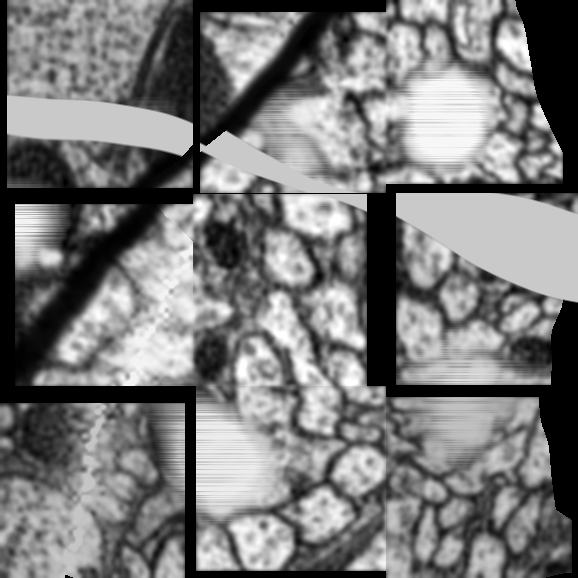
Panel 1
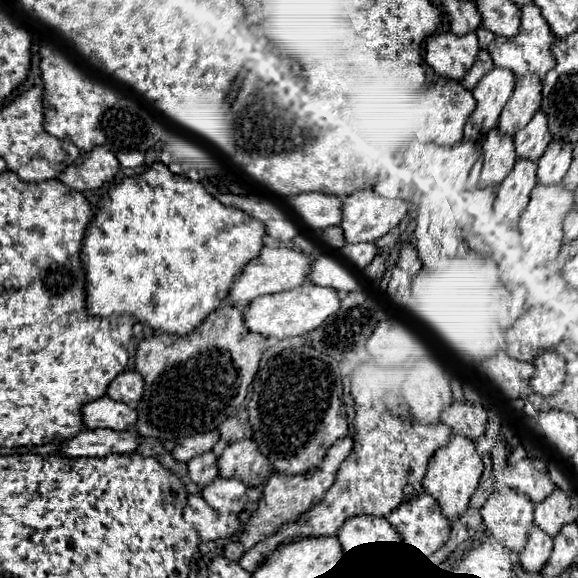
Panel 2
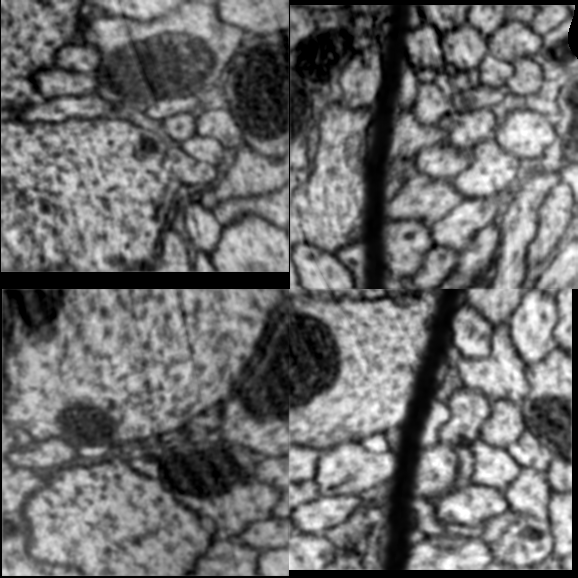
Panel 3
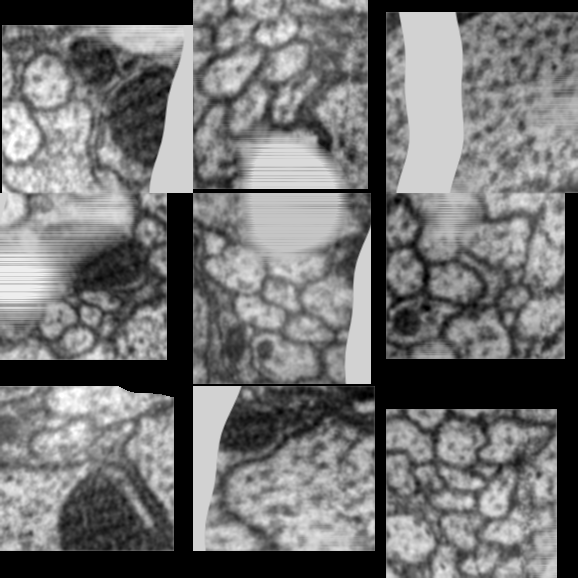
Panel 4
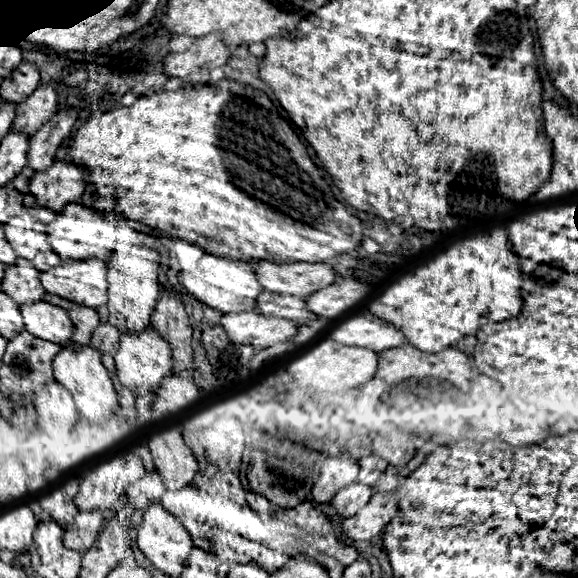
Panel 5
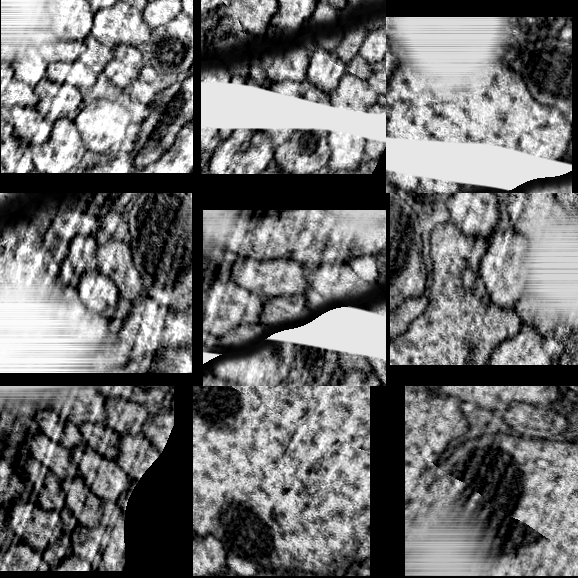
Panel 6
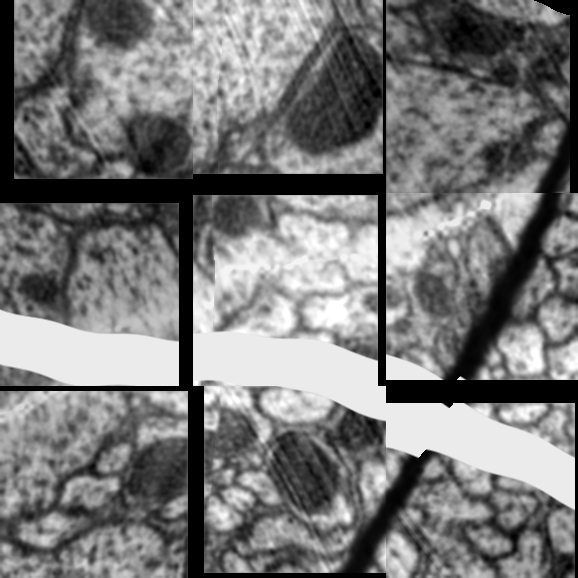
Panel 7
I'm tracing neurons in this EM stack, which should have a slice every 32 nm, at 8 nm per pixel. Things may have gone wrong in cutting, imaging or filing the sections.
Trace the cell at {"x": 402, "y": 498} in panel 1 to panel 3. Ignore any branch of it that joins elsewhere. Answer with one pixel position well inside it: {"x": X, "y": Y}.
{"x": 397, "y": 245}

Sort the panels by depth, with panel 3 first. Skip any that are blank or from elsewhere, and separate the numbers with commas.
3, 2, 6, 4, 5, 7, 1

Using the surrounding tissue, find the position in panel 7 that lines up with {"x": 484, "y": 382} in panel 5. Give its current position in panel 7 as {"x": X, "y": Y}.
{"x": 120, "y": 448}

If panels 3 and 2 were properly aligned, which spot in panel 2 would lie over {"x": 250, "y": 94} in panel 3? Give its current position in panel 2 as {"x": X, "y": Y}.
{"x": 274, "y": 410}

